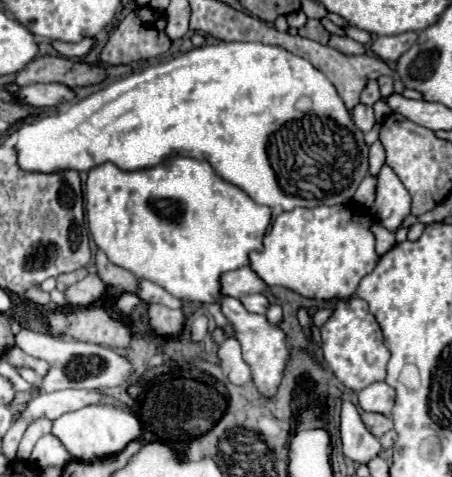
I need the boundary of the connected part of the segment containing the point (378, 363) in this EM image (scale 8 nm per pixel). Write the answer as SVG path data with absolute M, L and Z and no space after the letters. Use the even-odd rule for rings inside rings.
M358 297L338 301L334 315L322 325L320 331L322 331L324 361L328 363L328 367L334 371L334 375L344 387L352 391L362 391L364 387L376 381L384 381L390 351L384 345L380 325L376 323L374 315L368 311L366 301Z

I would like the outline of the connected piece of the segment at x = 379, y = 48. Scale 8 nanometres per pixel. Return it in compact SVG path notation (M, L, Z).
M406 31L406 33L400 33L400 35L386 35L386 37L376 37L374 43L372 43L372 51L384 59L384 61L398 61L402 53L406 53L414 41L418 39L418 33L414 31Z

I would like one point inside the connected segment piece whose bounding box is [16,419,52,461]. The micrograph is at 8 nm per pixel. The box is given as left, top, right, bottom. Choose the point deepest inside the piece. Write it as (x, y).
(36, 429)

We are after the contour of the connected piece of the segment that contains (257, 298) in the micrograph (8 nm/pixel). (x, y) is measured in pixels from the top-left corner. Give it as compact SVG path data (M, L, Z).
M256 293L256 295L246 295L246 297L242 297L240 299L240 303L246 307L246 311L250 311L250 313L266 313L266 309L268 309L268 299L264 297L264 295L260 295L260 293Z

